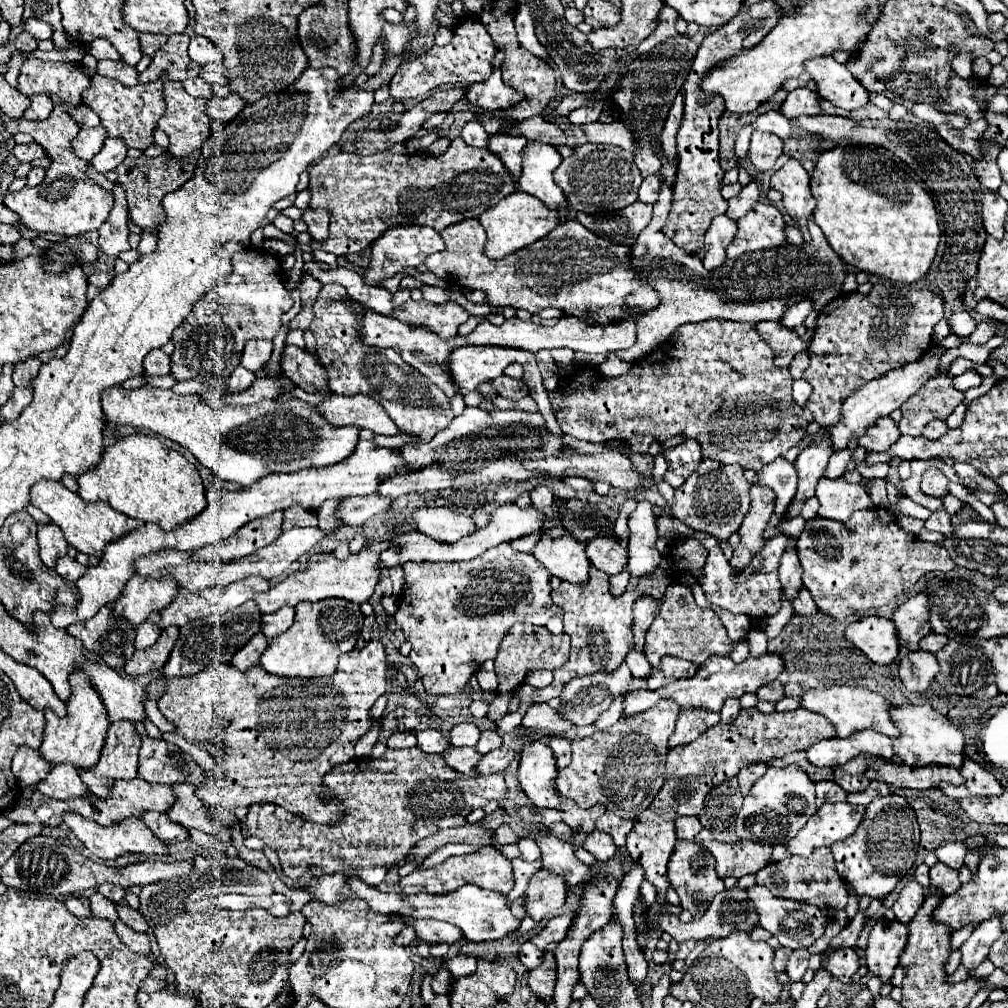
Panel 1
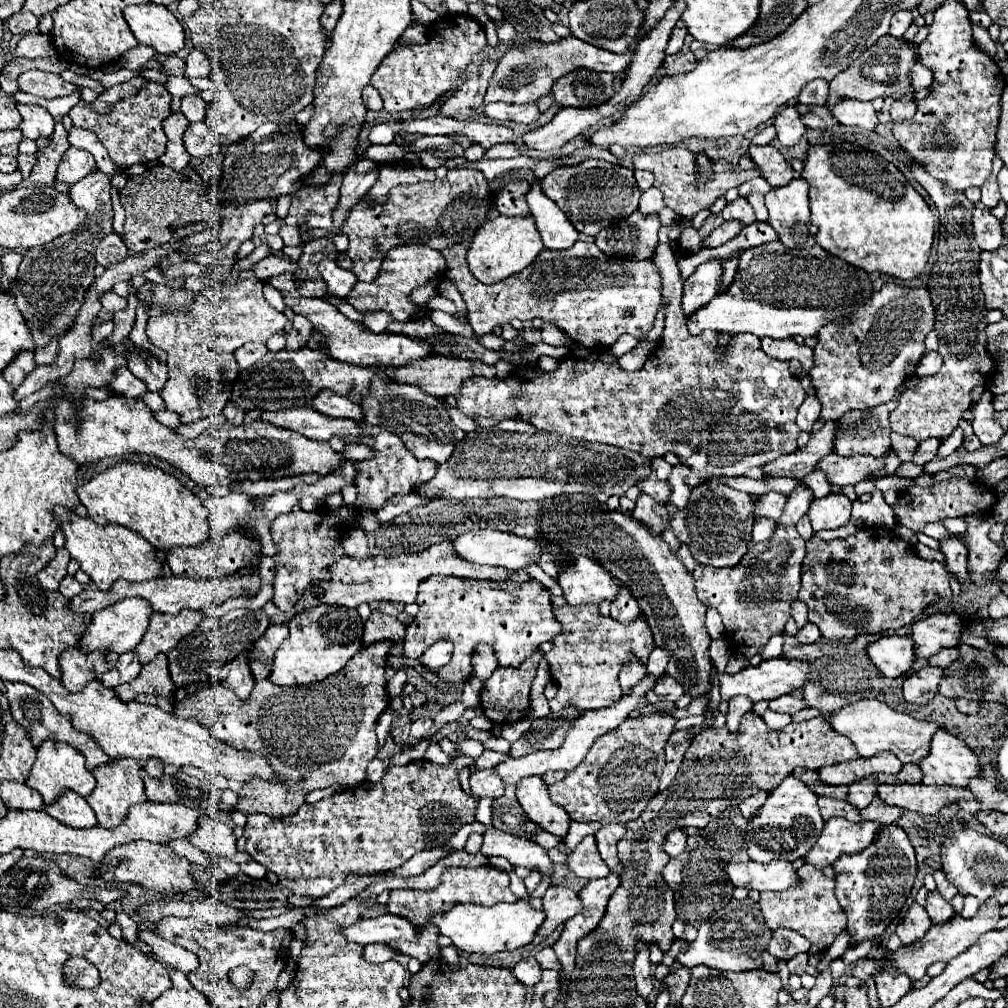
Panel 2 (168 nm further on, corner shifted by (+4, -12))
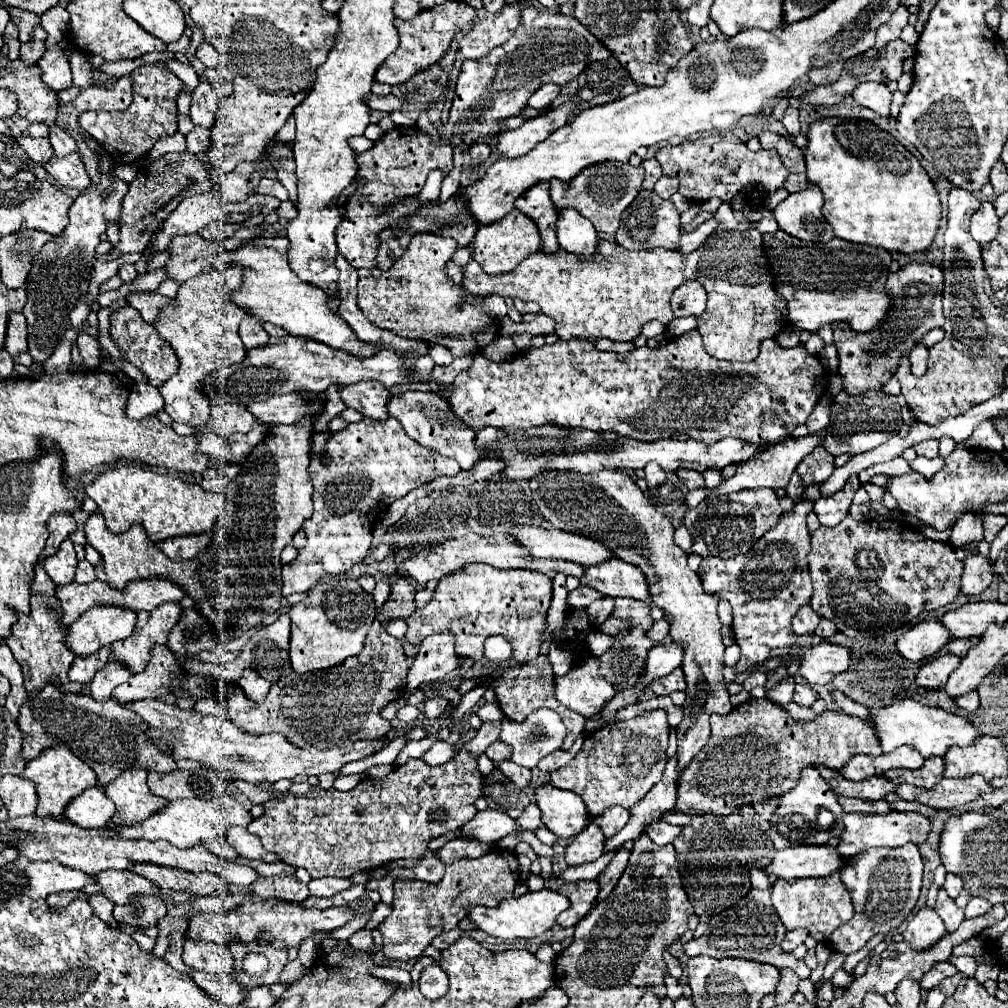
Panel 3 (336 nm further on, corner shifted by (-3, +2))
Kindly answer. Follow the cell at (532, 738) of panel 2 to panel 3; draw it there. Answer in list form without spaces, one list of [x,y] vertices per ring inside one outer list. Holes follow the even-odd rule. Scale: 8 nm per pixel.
[[[541,708],[529,714],[523,722],[503,718],[499,740],[513,748],[513,760],[519,766],[535,768],[537,762],[559,750],[565,740],[565,724],[555,710]]]

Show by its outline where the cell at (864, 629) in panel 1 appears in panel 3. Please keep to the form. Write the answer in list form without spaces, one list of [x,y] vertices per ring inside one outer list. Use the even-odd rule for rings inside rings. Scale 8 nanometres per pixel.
[[[923,620],[911,626],[901,638],[897,638],[895,648],[905,660],[919,662],[945,648],[949,640],[951,636],[939,620]]]

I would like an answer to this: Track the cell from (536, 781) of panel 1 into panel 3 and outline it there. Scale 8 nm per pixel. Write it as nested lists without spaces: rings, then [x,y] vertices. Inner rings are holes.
[[[541,784],[535,788],[535,802],[541,810],[543,824],[559,838],[577,836],[589,824],[589,812],[585,812],[583,800],[575,792]]]

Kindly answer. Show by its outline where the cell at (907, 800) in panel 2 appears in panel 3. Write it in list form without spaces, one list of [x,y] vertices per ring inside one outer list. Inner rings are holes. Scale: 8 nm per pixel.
[[[969,776],[969,778],[943,778],[935,788],[917,788],[913,784],[897,784],[897,796],[903,800],[915,800],[927,804],[931,808],[957,808],[975,800],[983,792],[991,792],[993,786],[983,780],[983,776]]]

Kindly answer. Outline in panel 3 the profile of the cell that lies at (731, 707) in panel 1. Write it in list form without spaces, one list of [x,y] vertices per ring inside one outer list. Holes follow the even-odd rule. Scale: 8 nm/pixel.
[[[755,672],[755,674],[751,674],[745,682],[743,682],[743,690],[745,692],[751,692],[753,688],[757,688],[757,686],[763,686],[765,684],[765,672]]]

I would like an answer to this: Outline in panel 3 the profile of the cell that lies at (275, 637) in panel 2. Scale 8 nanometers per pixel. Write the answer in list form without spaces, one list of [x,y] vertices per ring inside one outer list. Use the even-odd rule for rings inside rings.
[[[281,614],[273,624],[259,628],[249,642],[241,648],[241,654],[237,656],[235,662],[219,666],[219,664],[211,664],[211,662],[201,662],[197,658],[191,658],[189,662],[185,662],[185,670],[189,672],[197,672],[199,676],[211,676],[211,678],[223,678],[229,682],[237,682],[241,678],[243,668],[253,668],[259,676],[263,676],[265,680],[279,680],[281,676],[291,674],[291,664],[289,664],[289,628],[291,628],[291,618],[289,614]]]

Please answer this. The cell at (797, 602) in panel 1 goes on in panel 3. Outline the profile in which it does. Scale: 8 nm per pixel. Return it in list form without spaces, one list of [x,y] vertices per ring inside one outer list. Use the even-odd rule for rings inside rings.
[[[821,618],[821,622],[819,622],[819,626],[815,628],[815,634],[819,636],[819,638],[823,638],[823,640],[827,640],[831,634],[835,634],[835,624],[831,622],[831,620],[827,620],[827,618]]]

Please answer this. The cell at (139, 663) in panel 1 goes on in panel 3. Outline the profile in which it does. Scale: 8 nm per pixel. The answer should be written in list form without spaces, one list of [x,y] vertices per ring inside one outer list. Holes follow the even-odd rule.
[[[157,644],[151,650],[147,668],[139,674],[133,674],[125,684],[117,686],[113,690],[113,698],[119,702],[161,698],[173,690],[171,682],[175,676],[181,676],[181,670],[183,668],[177,658],[173,658],[173,652],[167,646]]]

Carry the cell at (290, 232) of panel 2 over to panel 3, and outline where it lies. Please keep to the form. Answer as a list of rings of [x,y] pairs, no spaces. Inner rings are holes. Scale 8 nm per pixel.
[[[287,200],[287,202],[281,202],[281,206],[277,208],[277,214],[279,214],[281,220],[287,220],[289,222],[289,220],[293,220],[297,216],[297,208],[295,208],[293,202]]]

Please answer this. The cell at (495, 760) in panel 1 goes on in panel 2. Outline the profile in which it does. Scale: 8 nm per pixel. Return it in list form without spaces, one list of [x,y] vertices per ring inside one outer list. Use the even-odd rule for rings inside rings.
[[[650,674],[650,676],[642,678],[628,694],[622,694],[622,698],[620,698],[614,706],[600,708],[600,710],[590,710],[590,712],[580,714],[580,718],[572,722],[572,726],[570,726],[570,730],[568,730],[568,734],[566,734],[566,738],[564,738],[564,744],[562,744],[560,748],[556,748],[556,750],[532,752],[532,754],[526,754],[526,756],[522,756],[522,758],[508,758],[506,762],[502,762],[502,764],[496,768],[496,772],[500,774],[500,778],[502,778],[506,784],[518,784],[518,782],[520,782],[522,778],[526,778],[526,776],[542,776],[542,774],[546,774],[546,772],[550,772],[550,770],[566,770],[566,772],[574,770],[574,768],[584,760],[584,756],[588,754],[590,746],[592,746],[602,734],[608,734],[610,730],[618,728],[620,722],[624,722],[628,716],[632,716],[632,712],[634,712],[636,706],[638,706],[638,700],[640,700],[646,692],[650,692],[650,690],[654,688],[654,682],[656,682],[656,680],[658,680],[658,678]]]

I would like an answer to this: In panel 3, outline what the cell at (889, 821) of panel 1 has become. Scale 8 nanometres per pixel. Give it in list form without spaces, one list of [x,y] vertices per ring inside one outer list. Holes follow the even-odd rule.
[[[911,842],[899,848],[869,848],[845,860],[845,866],[841,868],[841,878],[851,894],[855,916],[839,926],[827,940],[827,944],[833,944],[839,952],[851,954],[861,950],[871,936],[895,930],[913,910],[923,878],[919,848]]]

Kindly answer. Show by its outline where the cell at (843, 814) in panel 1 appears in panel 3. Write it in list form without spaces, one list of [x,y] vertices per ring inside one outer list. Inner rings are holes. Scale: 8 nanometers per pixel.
[[[851,812],[851,814],[845,814],[843,816],[843,832],[839,836],[839,844],[837,844],[837,852],[847,858],[847,856],[853,856],[857,852],[863,852],[867,848],[873,848],[873,846],[891,846],[891,848],[897,848],[901,844],[907,844],[907,842],[913,842],[913,844],[921,844],[927,834],[929,834],[929,820],[917,812],[889,812],[889,814],[857,814],[857,812]]]

